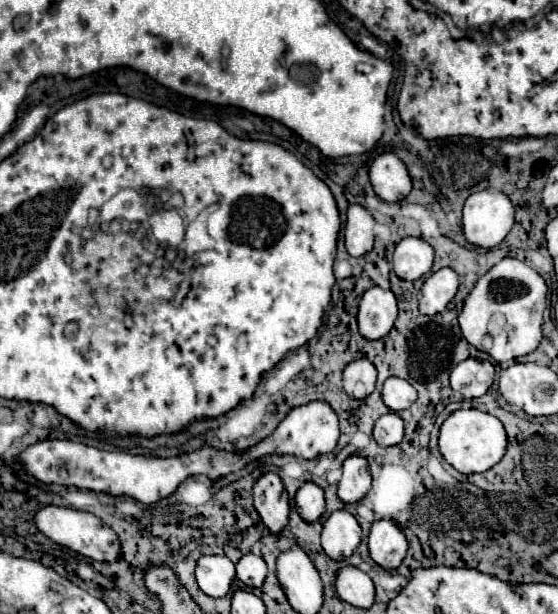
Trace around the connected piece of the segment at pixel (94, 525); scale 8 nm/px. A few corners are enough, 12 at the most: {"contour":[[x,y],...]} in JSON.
{"contour":[[45,505],[47,539],[89,559],[117,559],[117,535],[87,511]]}

